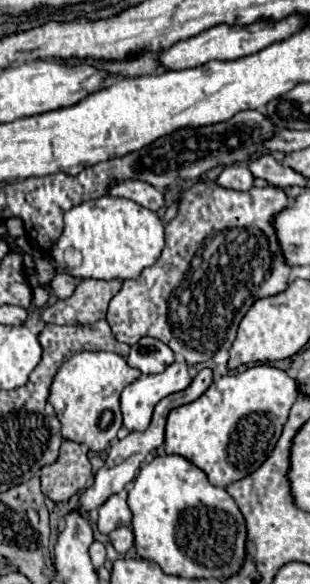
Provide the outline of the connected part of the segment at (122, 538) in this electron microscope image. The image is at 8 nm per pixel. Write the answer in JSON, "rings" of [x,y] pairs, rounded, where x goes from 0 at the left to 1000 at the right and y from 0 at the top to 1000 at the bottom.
{"rings":[[[406,901],[374,904],[368,911],[355,911],[355,914],[348,914],[348,921],[355,921],[355,928],[361,928],[361,935],[368,935],[368,942],[374,942],[381,949],[406,949],[406,945],[432,935],[426,908],[419,908],[419,904],[406,904]]]}

